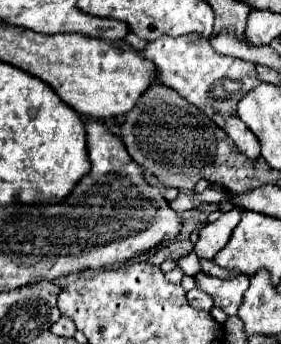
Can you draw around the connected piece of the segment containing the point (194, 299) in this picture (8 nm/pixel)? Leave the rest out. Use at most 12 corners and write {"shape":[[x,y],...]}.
{"shape":[[199,287],[187,293],[189,305],[211,311],[213,299]]}

